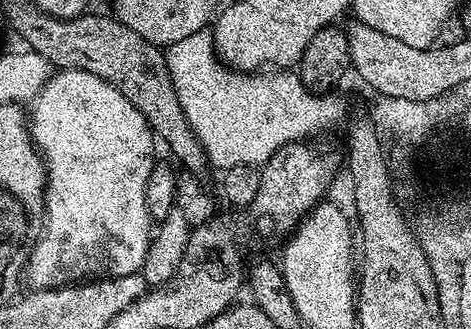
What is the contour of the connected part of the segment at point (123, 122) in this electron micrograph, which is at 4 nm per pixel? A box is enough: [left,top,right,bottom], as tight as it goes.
[28,69,155,290]

